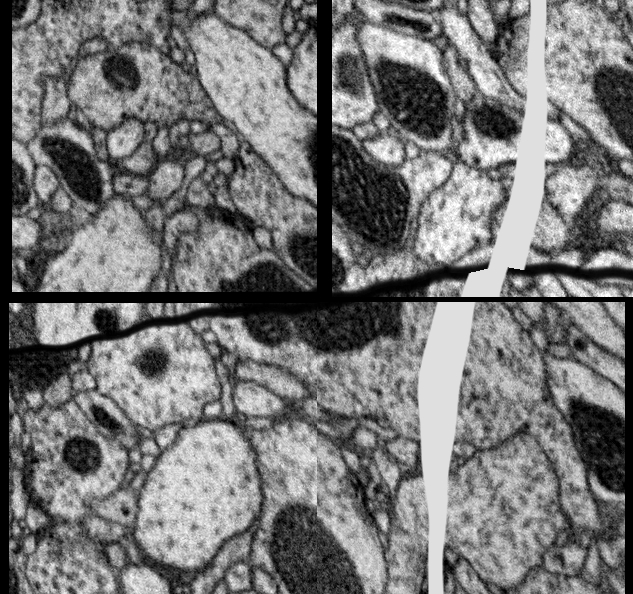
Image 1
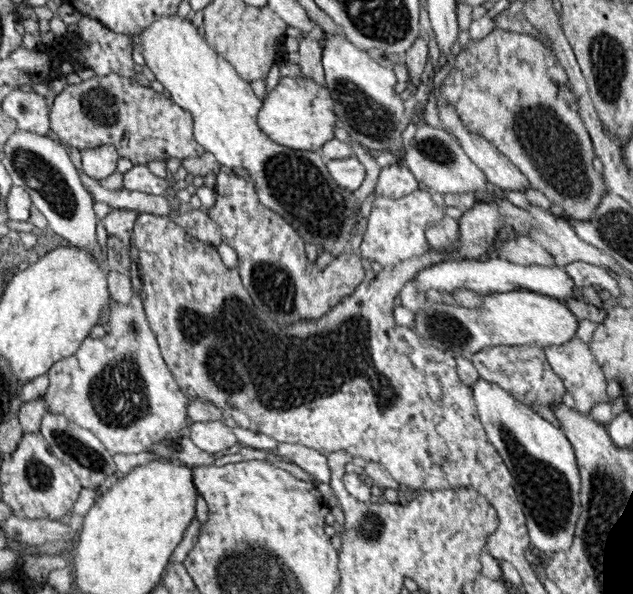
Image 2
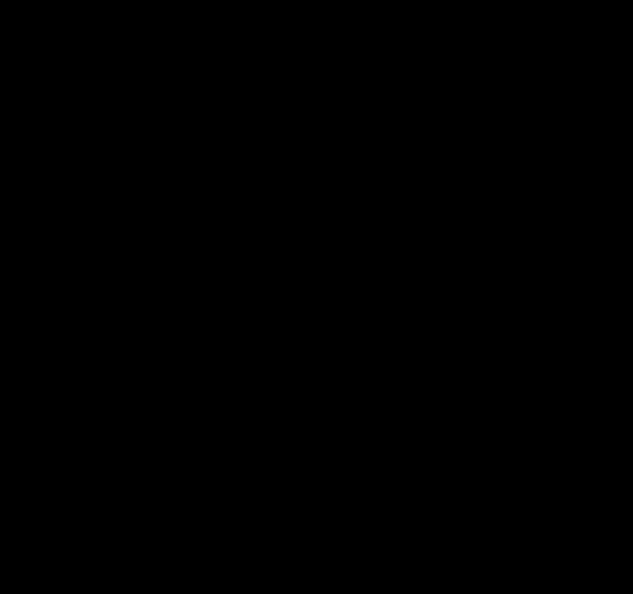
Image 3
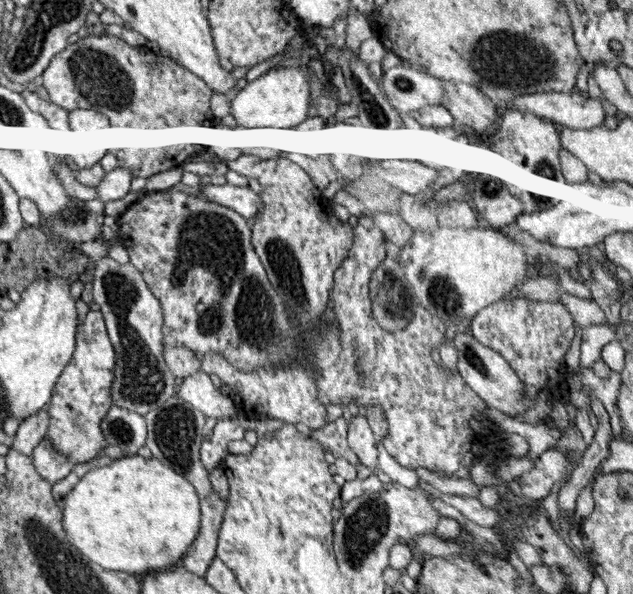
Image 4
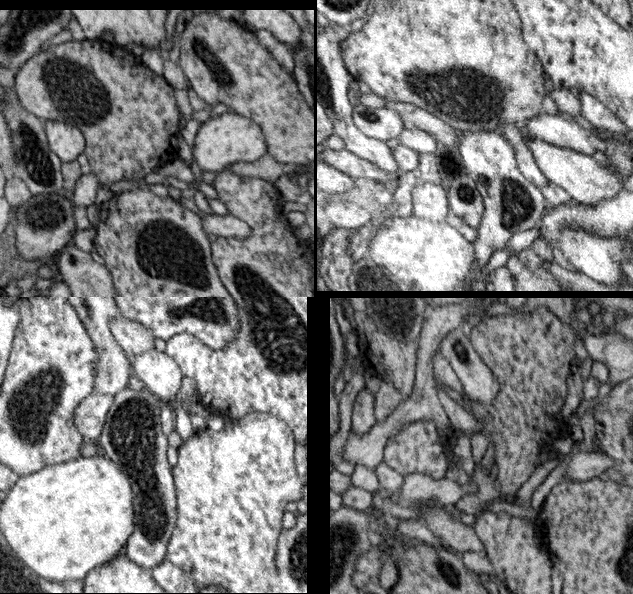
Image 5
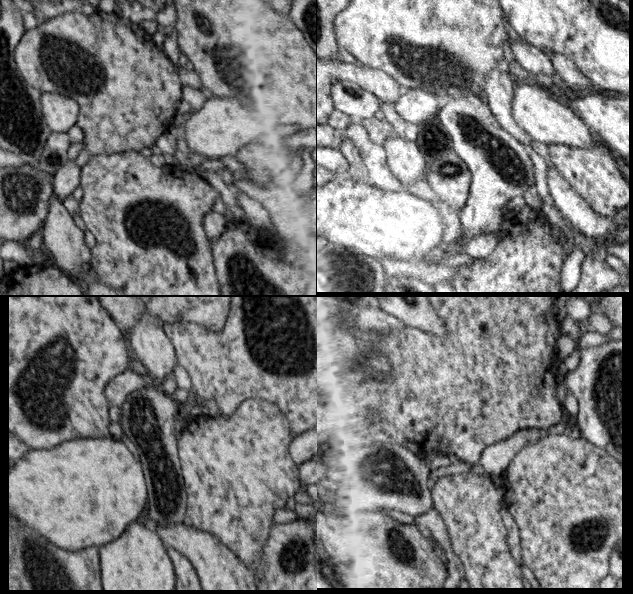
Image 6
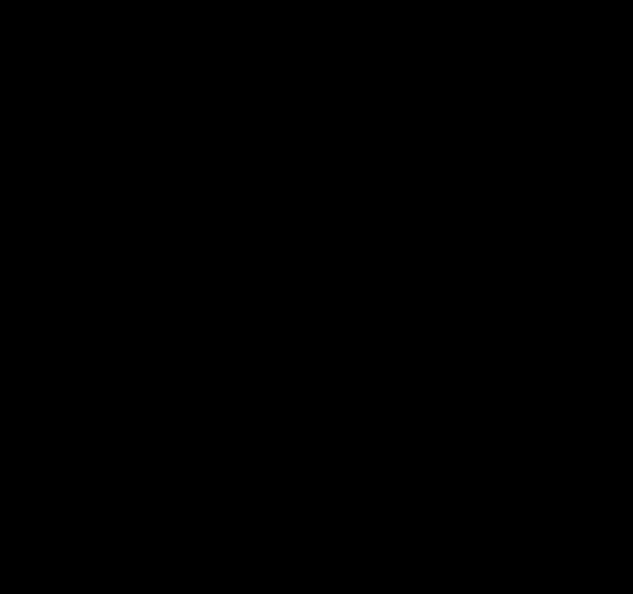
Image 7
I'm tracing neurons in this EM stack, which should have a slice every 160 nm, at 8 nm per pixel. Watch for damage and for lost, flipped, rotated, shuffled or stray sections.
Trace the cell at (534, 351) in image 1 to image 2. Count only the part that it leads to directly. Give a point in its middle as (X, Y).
(350, 385)

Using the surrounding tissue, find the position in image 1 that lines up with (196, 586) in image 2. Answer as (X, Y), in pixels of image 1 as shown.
(252, 565)

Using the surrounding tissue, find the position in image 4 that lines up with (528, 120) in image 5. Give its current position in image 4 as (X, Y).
(544, 87)

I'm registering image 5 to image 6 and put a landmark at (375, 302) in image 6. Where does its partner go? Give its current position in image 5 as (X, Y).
(413, 334)

